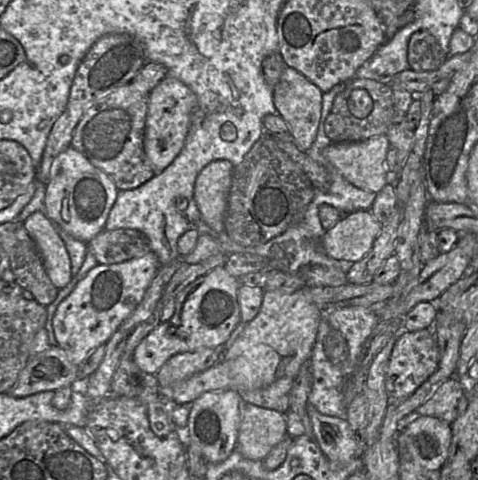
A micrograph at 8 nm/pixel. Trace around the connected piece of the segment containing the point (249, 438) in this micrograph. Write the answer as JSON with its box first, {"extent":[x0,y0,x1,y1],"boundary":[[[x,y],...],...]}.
{"extent":[236,400,288,461],"boundary":[[[242,400],[240,415],[236,450],[246,459],[263,461],[288,435],[286,416],[281,412]]]}

